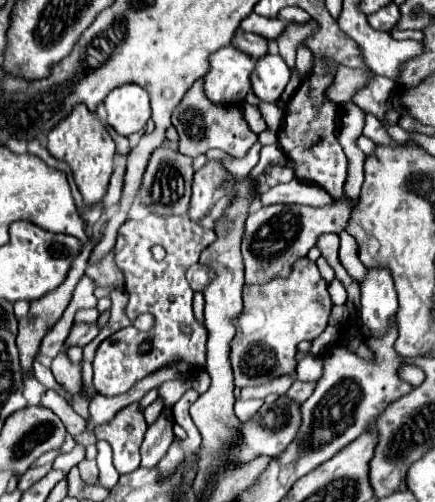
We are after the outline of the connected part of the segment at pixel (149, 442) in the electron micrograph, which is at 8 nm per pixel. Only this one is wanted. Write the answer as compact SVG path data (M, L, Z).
M166 406L160 412L158 420L148 428L148 432L144 436L144 442L142 442L142 448L140 448L140 454L142 454L140 466L142 468L154 468L172 444L174 418L168 414L170 410L172 410L172 406Z

